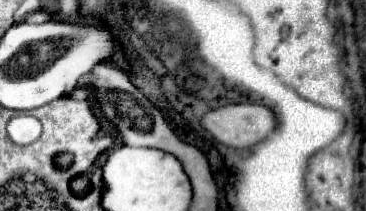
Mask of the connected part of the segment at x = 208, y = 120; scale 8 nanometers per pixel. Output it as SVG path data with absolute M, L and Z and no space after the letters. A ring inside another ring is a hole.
M229 104L207 112L201 124L217 142L245 150L273 134L277 118L261 104Z

